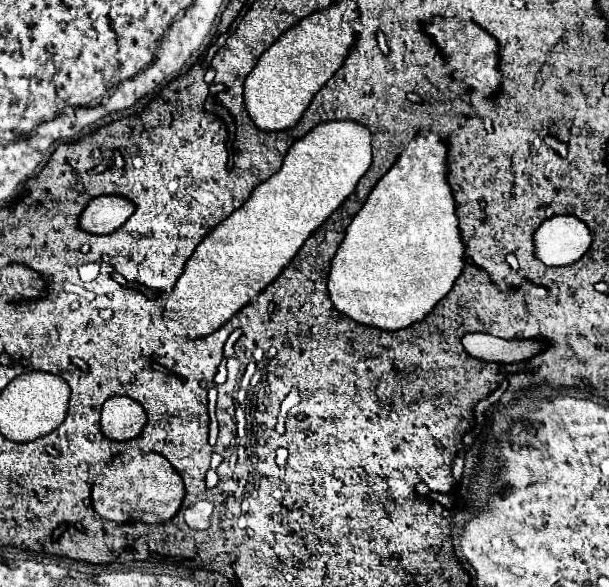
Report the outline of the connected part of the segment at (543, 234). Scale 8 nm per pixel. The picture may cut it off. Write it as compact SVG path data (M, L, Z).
M555 215L539 225L533 241L537 259L549 267L563 267L579 261L587 253L591 235L587 225L575 215Z

